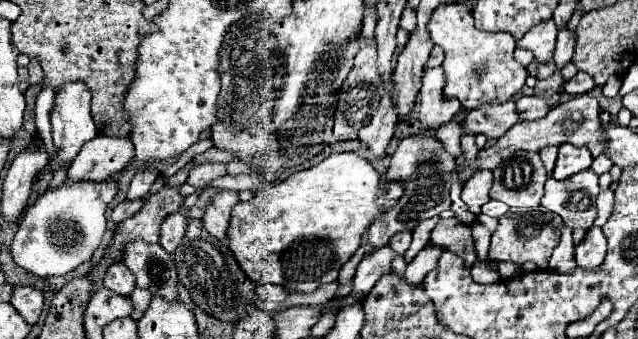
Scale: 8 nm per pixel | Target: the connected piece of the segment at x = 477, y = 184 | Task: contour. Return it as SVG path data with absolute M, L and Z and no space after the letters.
M476 171L474 177L464 185L462 201L466 203L470 213L480 215L482 205L490 201L490 195L488 195L490 187L492 187L492 173L490 171Z

